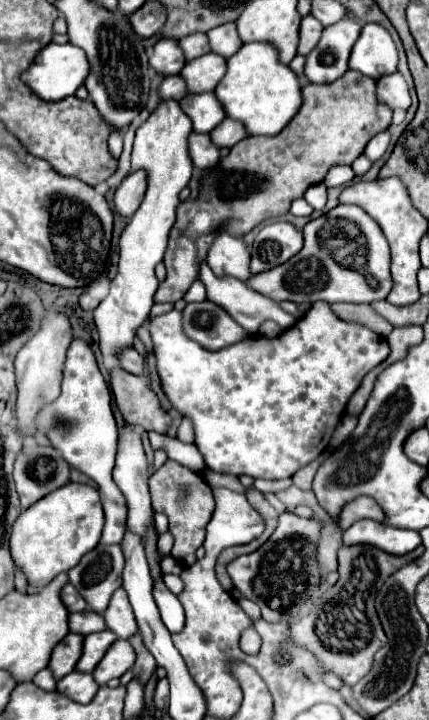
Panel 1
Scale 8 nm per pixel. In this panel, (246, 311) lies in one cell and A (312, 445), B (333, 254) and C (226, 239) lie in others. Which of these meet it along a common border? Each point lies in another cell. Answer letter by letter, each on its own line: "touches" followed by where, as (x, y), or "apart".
A: touches (290, 326)
B: touches (260, 293)
C: touches (222, 276)

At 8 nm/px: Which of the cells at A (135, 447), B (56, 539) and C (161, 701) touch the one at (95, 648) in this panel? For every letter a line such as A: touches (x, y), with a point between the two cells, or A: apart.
A: apart
B: apart
C: apart

